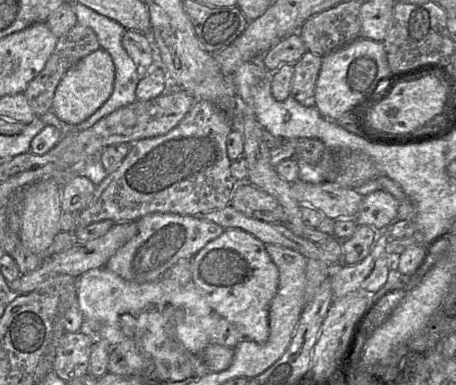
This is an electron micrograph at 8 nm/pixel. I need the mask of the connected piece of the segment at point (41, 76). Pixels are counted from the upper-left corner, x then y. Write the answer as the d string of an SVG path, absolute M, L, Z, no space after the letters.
M76 24L57 39L57 44L44 68L28 84L23 92L34 113L40 117L52 109L56 88L64 74L80 59L98 50L100 44L95 32L86 26Z

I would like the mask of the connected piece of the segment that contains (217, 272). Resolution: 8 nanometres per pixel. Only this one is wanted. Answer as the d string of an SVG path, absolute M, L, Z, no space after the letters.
M227 229L210 241L191 260L192 281L203 294L208 305L242 333L244 339L263 344L270 335L269 308L279 285L279 270L272 261L266 245L242 229Z

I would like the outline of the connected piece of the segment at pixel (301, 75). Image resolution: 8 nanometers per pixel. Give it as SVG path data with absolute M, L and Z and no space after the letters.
M306 51L294 63L291 96L306 107L315 106L315 87L322 64L322 57Z

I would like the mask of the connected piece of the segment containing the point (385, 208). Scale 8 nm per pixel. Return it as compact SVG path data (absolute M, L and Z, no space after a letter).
M378 190L364 196L355 221L376 230L390 226L398 216L399 202L390 193Z

